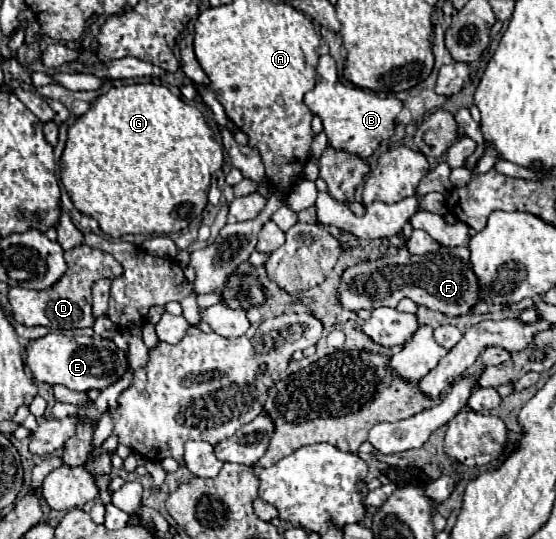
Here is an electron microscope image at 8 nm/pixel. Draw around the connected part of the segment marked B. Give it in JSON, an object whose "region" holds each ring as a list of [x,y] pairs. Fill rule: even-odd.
{"region":[[[323,55],[317,65],[317,85],[313,91],[305,95],[305,105],[313,115],[319,115],[323,121],[323,131],[327,135],[329,147],[335,151],[345,151],[367,159],[381,145],[381,141],[389,139],[395,129],[395,115],[401,111],[401,101],[395,97],[377,97],[371,91],[343,85],[337,75],[337,65],[331,55]]]}

